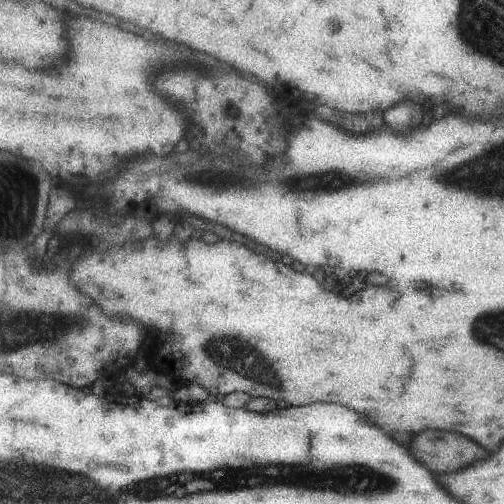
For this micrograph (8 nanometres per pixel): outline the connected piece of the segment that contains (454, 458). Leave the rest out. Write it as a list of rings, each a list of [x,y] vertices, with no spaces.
[[[429,430],[419,434],[411,450],[421,464],[425,462],[433,472],[439,474],[455,472],[489,458],[489,452],[483,446],[479,446],[479,442],[467,436],[461,438],[461,434],[455,432],[441,430]]]

